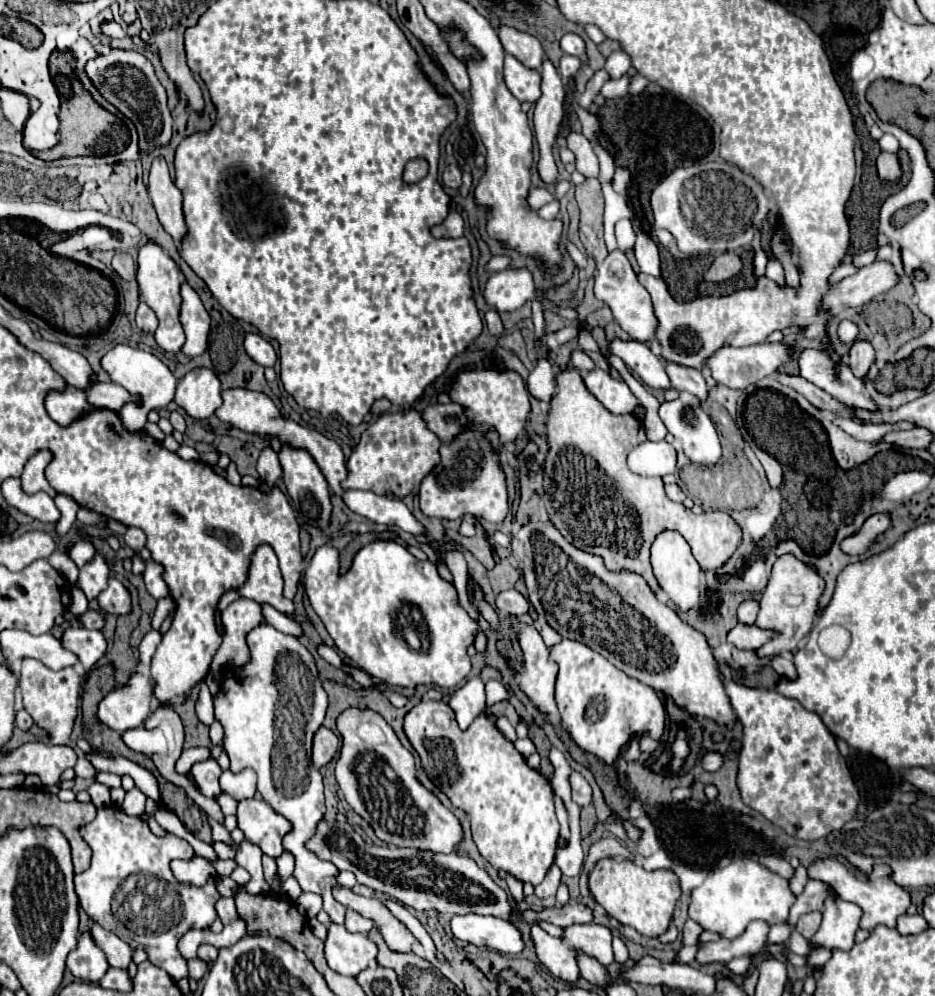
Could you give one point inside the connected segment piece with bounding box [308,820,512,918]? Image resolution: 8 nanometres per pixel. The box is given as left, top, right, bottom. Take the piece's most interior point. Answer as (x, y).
(452, 883)

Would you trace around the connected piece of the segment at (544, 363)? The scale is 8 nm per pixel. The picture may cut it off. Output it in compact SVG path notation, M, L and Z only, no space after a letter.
M540 360L536 364L536 368L530 372L526 380L526 388L530 396L534 396L536 400L544 400L544 402L552 400L552 396L556 394L556 384L554 384L554 372L548 360Z

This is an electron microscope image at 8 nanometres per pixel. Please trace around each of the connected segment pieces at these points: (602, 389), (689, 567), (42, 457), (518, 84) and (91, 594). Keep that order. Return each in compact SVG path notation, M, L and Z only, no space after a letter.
M602 368L584 372L584 384L612 414L630 414L638 406L638 400L630 392L628 384L612 378Z
M662 532L656 542L652 544L652 568L656 574L658 584L664 588L664 592L670 596L670 600L684 612L692 610L702 600L702 592L706 588L704 572L700 570L698 562L694 560L688 542L678 532Z
M40 450L38 454L34 454L22 472L22 490L26 494L36 494L36 492L46 492L48 496L56 498L58 492L54 492L54 488L48 484L48 480L44 478L44 468L46 464L52 460L48 450Z
M514 56L504 58L504 80L508 90L520 100L534 104L540 98L540 72L526 68Z
M96 554L96 558L90 564L80 568L80 576L74 586L80 588L88 600L94 600L106 588L108 574L110 574L110 570L108 570L106 560L100 554Z

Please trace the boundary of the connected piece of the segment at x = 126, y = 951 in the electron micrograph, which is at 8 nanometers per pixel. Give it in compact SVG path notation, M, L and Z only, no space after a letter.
M92 924L90 932L92 932L94 942L104 950L108 964L112 968L128 968L128 964L132 962L134 950L124 940L120 940L114 932L104 930L100 924Z

